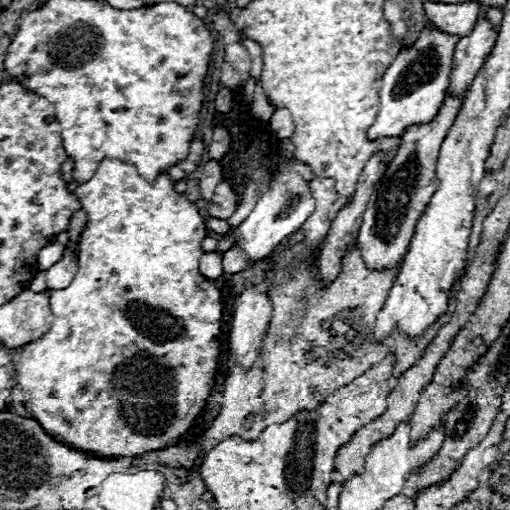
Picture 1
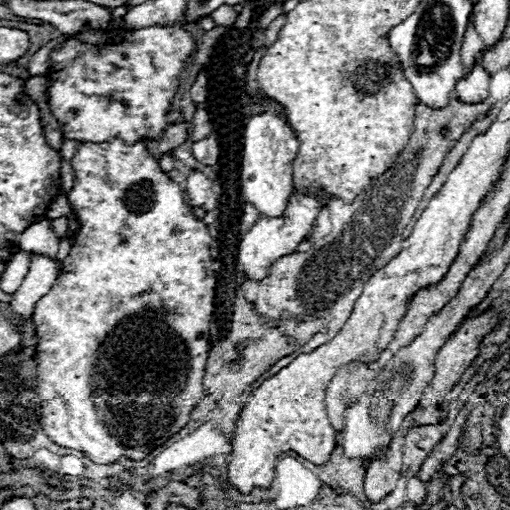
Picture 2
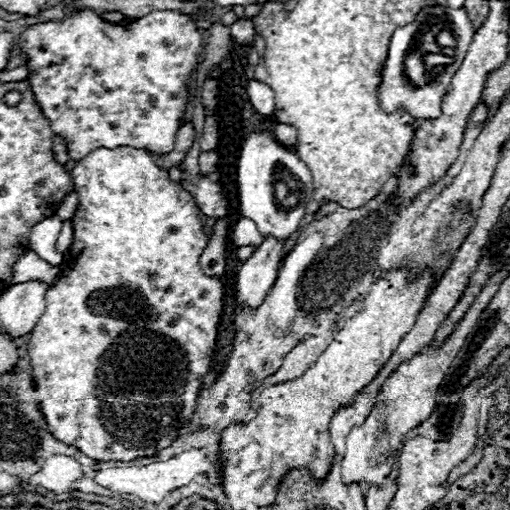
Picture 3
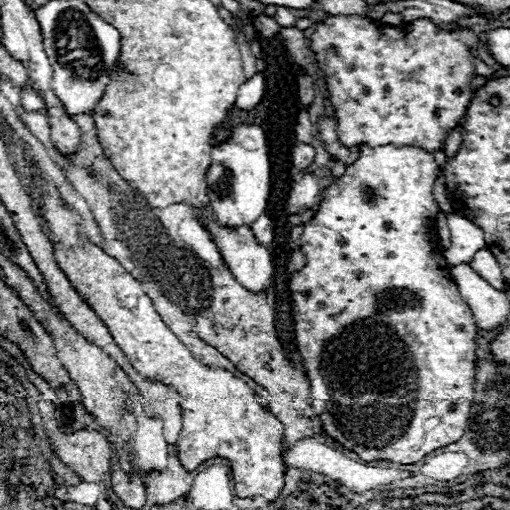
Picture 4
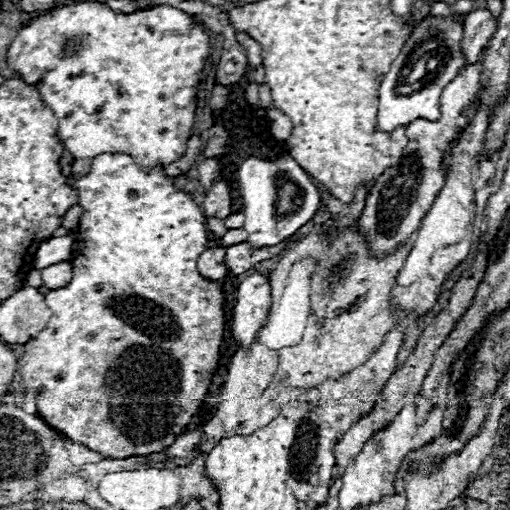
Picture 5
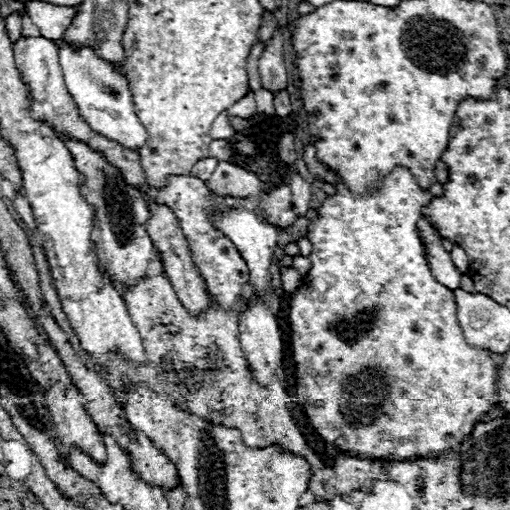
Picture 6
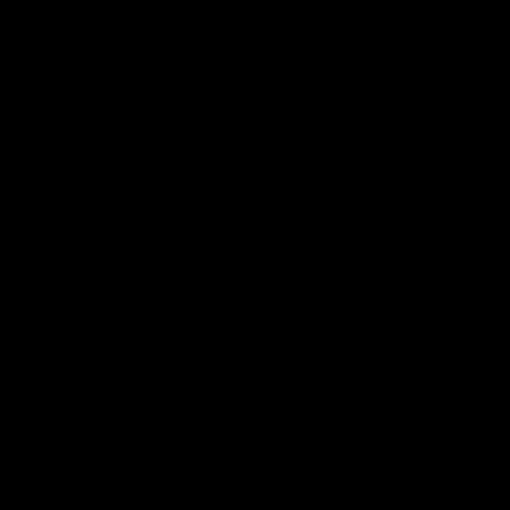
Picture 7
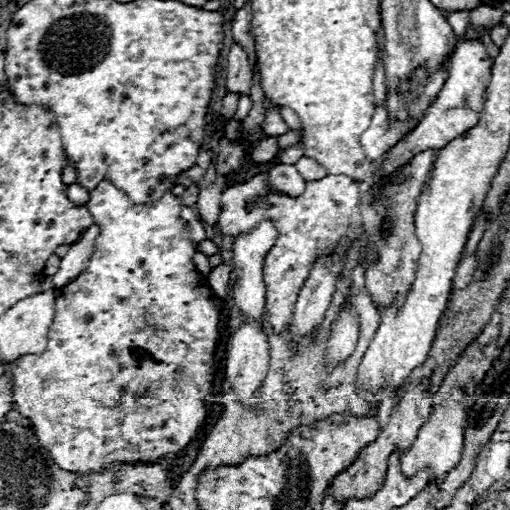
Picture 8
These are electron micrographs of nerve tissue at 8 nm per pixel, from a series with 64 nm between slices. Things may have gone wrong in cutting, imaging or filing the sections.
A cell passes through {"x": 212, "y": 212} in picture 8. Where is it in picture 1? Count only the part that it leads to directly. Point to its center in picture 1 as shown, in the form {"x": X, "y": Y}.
{"x": 212, "y": 177}

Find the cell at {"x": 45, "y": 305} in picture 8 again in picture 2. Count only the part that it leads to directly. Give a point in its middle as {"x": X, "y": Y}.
{"x": 43, "y": 273}

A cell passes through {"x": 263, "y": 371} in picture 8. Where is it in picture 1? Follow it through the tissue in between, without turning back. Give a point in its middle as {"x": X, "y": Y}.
{"x": 252, "y": 319}

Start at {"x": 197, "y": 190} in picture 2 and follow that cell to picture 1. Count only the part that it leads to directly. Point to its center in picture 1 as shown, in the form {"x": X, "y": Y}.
{"x": 225, "y": 203}

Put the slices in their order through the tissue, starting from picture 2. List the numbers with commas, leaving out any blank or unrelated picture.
2, 4, 3, 5, 1, 6, 8

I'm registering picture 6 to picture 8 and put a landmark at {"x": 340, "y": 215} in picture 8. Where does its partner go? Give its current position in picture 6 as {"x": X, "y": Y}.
{"x": 169, "y": 215}

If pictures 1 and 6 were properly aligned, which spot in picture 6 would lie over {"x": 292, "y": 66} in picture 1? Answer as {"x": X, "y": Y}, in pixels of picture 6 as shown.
{"x": 217, "y": 66}

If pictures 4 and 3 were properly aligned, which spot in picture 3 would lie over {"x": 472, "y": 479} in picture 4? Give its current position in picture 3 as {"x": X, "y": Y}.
{"x": 37, "y": 479}

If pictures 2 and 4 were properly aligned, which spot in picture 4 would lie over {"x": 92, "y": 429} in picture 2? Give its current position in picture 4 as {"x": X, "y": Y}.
{"x": 417, "y": 429}

